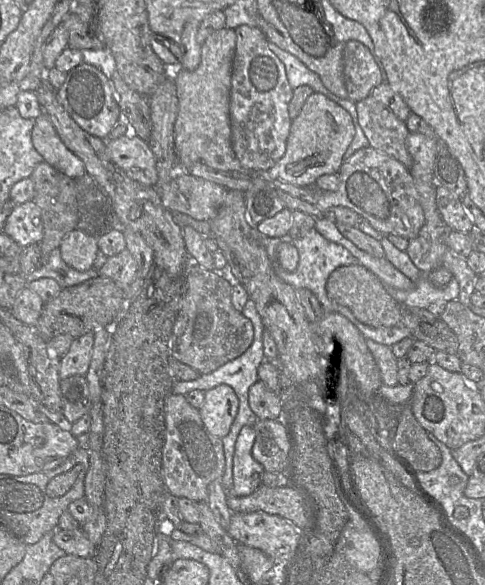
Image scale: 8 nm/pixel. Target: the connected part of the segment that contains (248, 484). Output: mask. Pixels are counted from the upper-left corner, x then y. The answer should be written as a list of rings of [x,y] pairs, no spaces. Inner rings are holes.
[[[243,426],[237,436],[233,455],[233,483],[231,493],[237,497],[252,494],[261,484],[263,466],[252,456],[255,440],[253,426]]]

